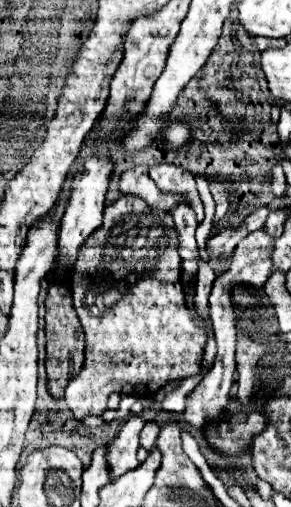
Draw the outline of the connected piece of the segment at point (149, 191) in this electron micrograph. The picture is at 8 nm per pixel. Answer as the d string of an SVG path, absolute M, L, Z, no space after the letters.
M136 167L130 171L124 171L120 177L120 191L132 193L136 197L142 197L150 207L170 211L176 203L184 201L180 195L164 195L158 191L154 181L148 177L148 167Z

